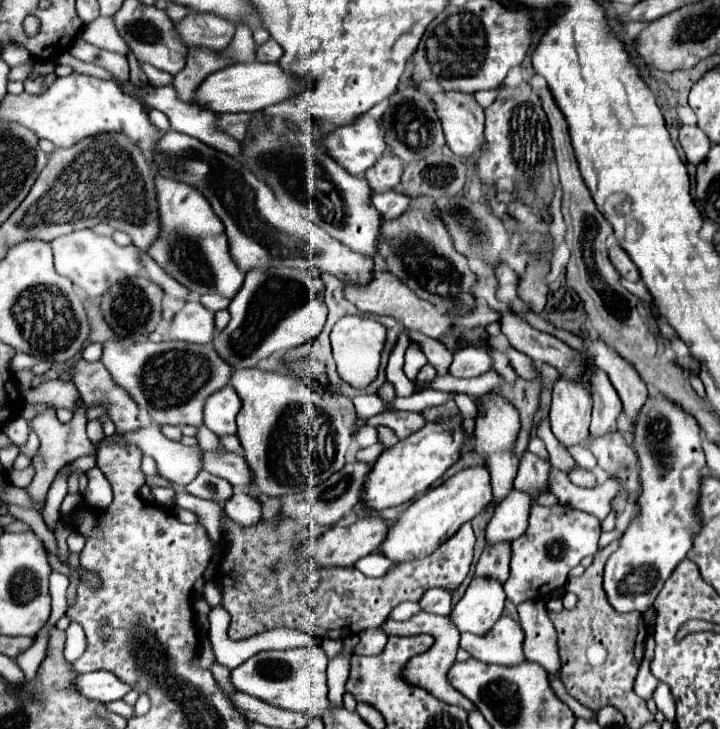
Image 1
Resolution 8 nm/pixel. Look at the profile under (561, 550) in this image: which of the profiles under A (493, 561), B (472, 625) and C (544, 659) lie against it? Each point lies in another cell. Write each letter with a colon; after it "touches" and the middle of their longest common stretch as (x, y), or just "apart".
A: touches (509, 563)
B: touches (503, 591)
C: touches (530, 599)

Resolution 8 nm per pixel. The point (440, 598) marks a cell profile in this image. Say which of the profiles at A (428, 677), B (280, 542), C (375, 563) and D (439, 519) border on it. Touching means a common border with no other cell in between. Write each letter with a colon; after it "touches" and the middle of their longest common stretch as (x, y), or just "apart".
A: touches (434, 614)
B: touches (432, 588)
C: apart
D: apart

